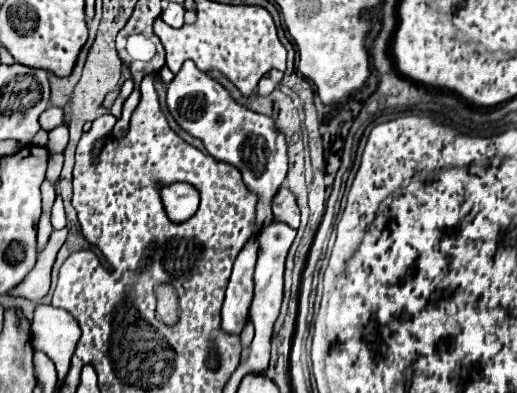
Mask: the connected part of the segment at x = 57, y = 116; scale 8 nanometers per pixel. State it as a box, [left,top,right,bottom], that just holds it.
[40,106,64,132]

